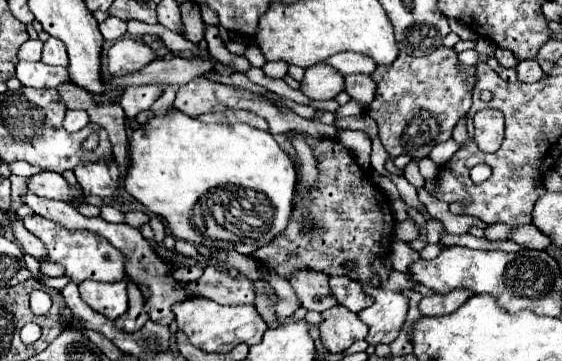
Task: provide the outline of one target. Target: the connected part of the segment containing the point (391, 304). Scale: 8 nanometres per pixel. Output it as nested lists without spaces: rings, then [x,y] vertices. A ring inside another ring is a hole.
[[[360,282],[364,294],[368,294],[374,304],[360,310],[358,318],[368,324],[370,332],[366,340],[370,344],[390,344],[396,340],[408,312],[408,300],[402,294],[394,294],[384,290],[382,286],[374,286],[370,282]]]

